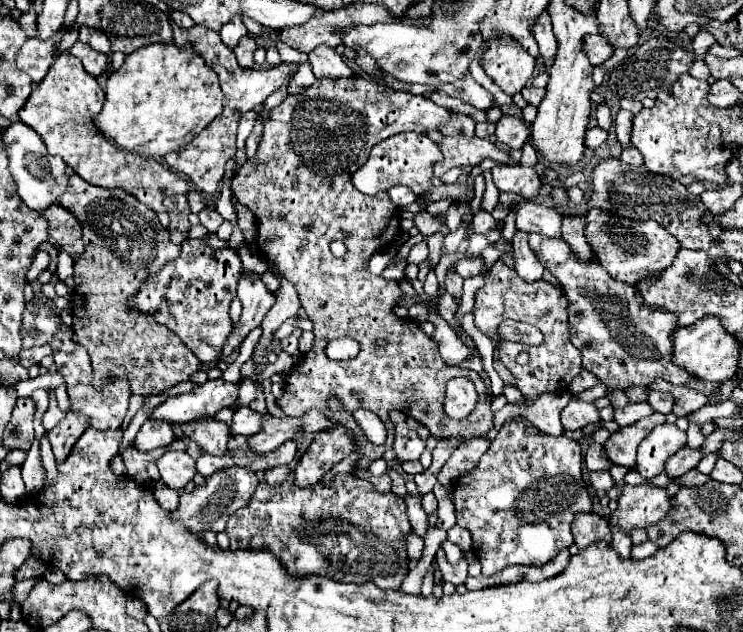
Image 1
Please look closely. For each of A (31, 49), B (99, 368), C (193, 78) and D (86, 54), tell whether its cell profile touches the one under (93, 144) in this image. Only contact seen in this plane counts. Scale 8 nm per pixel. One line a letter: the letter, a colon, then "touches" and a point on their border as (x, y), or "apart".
A: touches (47, 72)
B: touches (118, 189)
C: touches (112, 141)
D: touches (81, 64)

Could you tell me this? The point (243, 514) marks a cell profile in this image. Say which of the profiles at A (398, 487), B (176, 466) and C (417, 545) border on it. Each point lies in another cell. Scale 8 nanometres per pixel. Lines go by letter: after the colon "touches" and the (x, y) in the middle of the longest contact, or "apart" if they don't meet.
A: touches (396, 493)
B: apart
C: touches (406, 547)

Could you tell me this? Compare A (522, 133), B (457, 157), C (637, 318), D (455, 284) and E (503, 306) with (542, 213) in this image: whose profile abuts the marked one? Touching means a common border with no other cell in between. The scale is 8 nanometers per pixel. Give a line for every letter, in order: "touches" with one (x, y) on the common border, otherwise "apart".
A: apart
B: apart
C: touches (545, 236)
D: apart
E: apart

